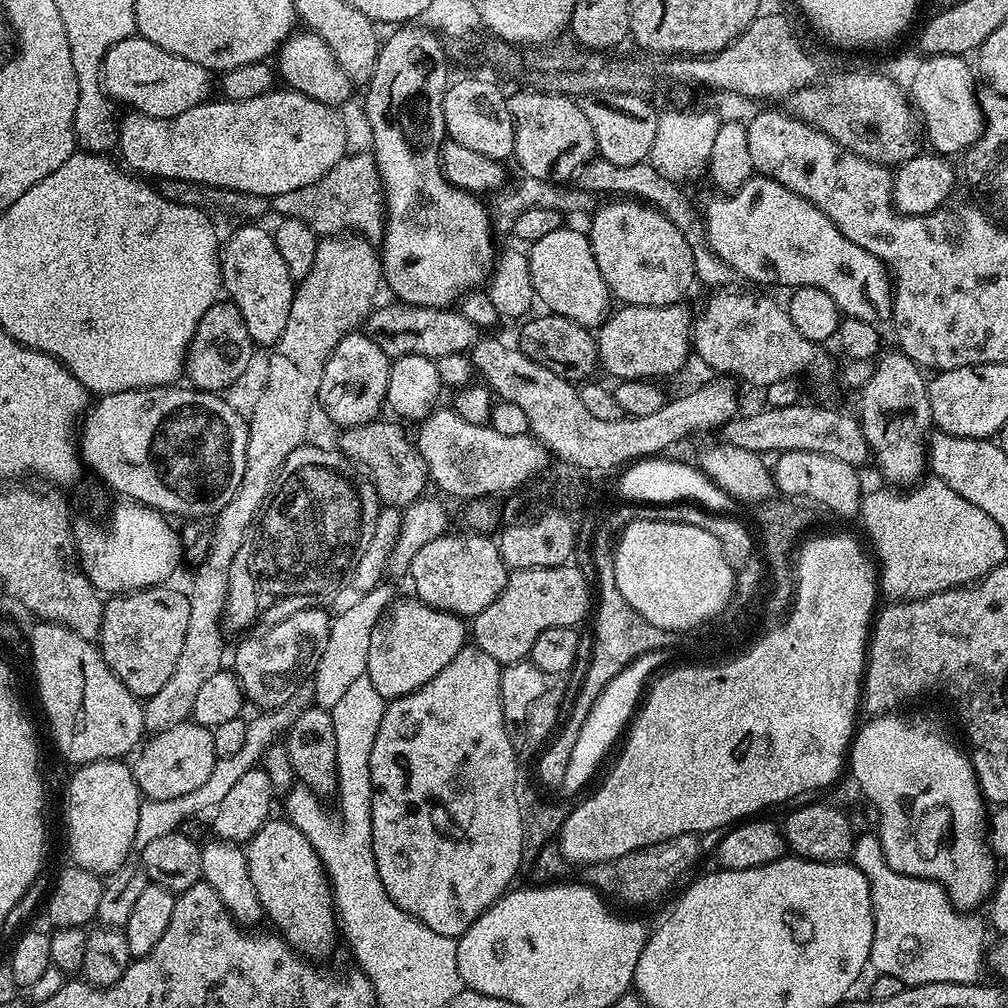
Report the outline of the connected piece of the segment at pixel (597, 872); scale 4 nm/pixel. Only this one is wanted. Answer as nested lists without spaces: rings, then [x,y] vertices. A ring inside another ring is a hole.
[[[723,829],[687,832],[674,838],[627,852],[618,859],[589,865],[585,881],[598,892],[618,899],[628,906],[646,906],[660,899],[684,873],[690,871],[700,860],[715,851],[723,836]]]

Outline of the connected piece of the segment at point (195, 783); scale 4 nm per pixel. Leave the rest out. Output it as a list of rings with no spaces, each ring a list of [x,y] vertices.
[[[195,722],[175,724],[155,733],[151,737],[152,741],[149,739],[139,749],[141,752],[136,764],[131,765],[132,777],[140,788],[141,797],[150,800],[182,798],[182,794],[198,790],[198,786],[210,778],[210,770],[214,770],[218,759],[216,740],[212,736],[215,736],[213,729],[204,728]]]

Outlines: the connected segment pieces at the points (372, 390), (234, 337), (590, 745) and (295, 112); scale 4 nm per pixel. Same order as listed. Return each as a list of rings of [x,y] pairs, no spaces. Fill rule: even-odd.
[[[353,330],[334,346],[320,383],[319,407],[341,429],[368,424],[381,415],[388,394],[389,356],[367,334]]]
[[[217,299],[210,306],[210,310],[202,314],[194,330],[194,338],[188,343],[187,383],[202,392],[223,393],[223,388],[228,388],[243,378],[244,371],[252,364],[252,351],[254,345],[250,330],[246,330],[246,318],[242,318],[242,310],[238,310],[238,306],[231,299]]]
[[[667,651],[647,652],[644,656],[639,656],[626,670],[615,675],[613,681],[602,690],[598,696],[598,701],[594,702],[594,706],[591,707],[590,713],[587,714],[586,720],[582,724],[581,733],[578,734],[577,744],[574,745],[563,779],[563,786],[560,789],[563,795],[580,791],[591,780],[604,756],[629,725],[637,709],[638,701],[641,699],[643,688],[649,683],[648,675],[655,668],[661,667],[660,669],[663,669],[665,667],[663,664],[667,662],[668,656]]]
[[[273,90],[262,94],[262,98],[246,98],[246,102],[212,98],[186,110],[186,114],[165,120],[129,111],[128,117],[125,120],[123,117],[118,124],[118,152],[124,155],[123,163],[133,173],[161,176],[171,182],[229,188],[269,198],[286,194],[286,190],[310,186],[310,182],[318,182],[322,174],[346,155],[342,118],[333,105],[318,102],[301,92],[283,91]]]

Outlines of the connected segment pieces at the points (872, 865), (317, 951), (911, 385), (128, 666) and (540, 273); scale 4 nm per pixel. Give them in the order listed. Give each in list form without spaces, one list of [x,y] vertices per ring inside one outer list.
[[[861,833],[852,848],[850,862],[866,875],[870,886],[874,938],[868,955],[871,969],[879,975],[898,978],[907,987],[928,985],[930,982],[975,983],[986,960],[986,932],[983,922],[975,913],[959,910],[953,905],[940,883],[895,872],[884,858],[877,833]]]
[[[269,818],[262,830],[258,830],[258,834],[254,834],[254,838],[246,845],[254,890],[264,908],[265,917],[269,921],[272,919],[271,927],[283,936],[291,948],[295,948],[305,958],[328,956],[336,944],[336,936],[338,940],[338,917],[336,905],[332,902],[332,888],[328,885],[328,876],[324,873],[314,846],[310,846],[310,838],[306,838],[306,834],[302,834],[302,830],[295,828],[286,818],[276,819]]]
[[[887,352],[875,361],[870,380],[858,392],[858,419],[871,459],[874,464],[876,460],[881,474],[889,480],[887,483],[892,486],[915,486],[921,483],[925,475],[923,472],[928,468],[926,441],[934,428],[930,414],[928,380],[925,369],[915,364],[905,352]]]
[[[157,586],[139,592],[112,594],[104,600],[98,647],[106,666],[138,698],[158,694],[182,654],[186,622],[190,622],[190,602],[176,588]]]
[[[562,226],[531,245],[527,258],[536,299],[548,307],[545,309],[549,313],[570,318],[589,330],[599,329],[608,319],[610,293],[602,278],[602,270],[598,270],[598,262],[594,262],[592,241],[583,231],[575,232],[568,226]]]

